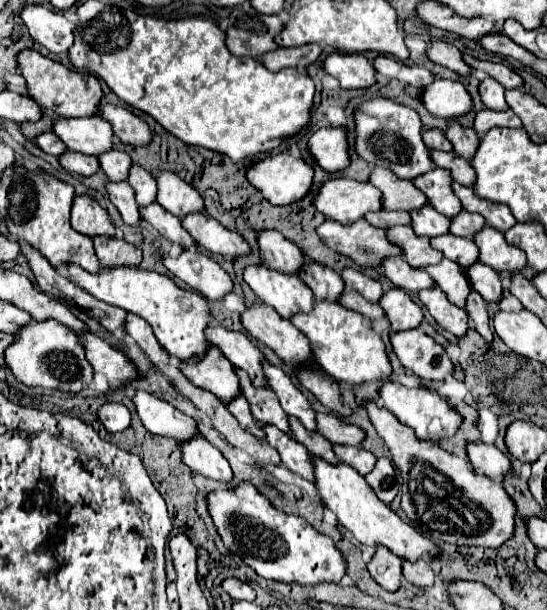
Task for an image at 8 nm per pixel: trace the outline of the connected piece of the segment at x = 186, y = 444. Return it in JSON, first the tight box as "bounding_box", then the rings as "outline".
{"bounding_box":[180,436,232,482],"outline":[[[196,436],[196,440],[182,440],[180,450],[182,450],[182,462],[194,474],[202,474],[212,480],[232,482],[232,470],[228,460],[204,436]]]}

